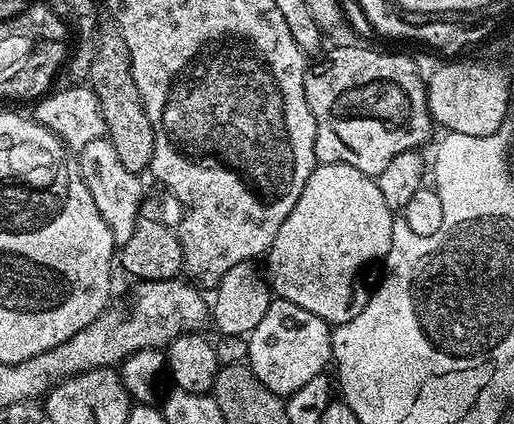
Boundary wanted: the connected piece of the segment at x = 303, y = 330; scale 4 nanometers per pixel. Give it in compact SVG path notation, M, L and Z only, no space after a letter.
M273 299L266 316L247 337L247 342L248 367L275 396L281 398L302 390L302 386L306 386L310 378L321 375L332 360L332 334L328 323L289 300Z

